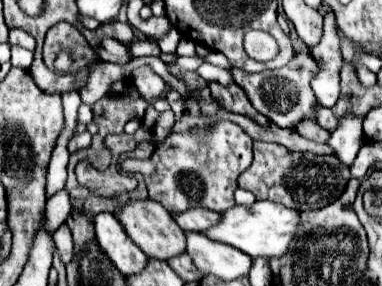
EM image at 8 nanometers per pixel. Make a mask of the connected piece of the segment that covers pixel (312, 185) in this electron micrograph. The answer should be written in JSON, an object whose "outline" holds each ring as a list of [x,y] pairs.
{"outline":[[[254,141],[254,161],[238,177],[238,185],[242,189],[254,193],[256,199],[268,199],[274,203],[282,203],[296,211],[320,209],[320,207],[326,207],[328,203],[334,203],[338,199],[338,183],[340,183],[340,195],[342,195],[348,181],[350,181],[350,167],[340,163],[340,159],[336,159],[336,155],[312,155],[310,151],[296,153],[296,151],[288,151],[286,147],[280,147],[278,143],[264,143],[264,141]]]}

